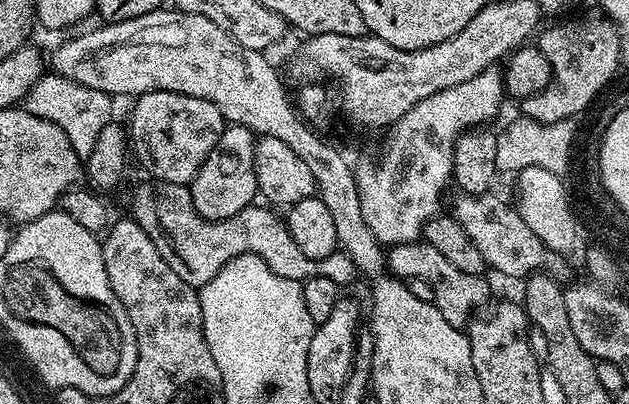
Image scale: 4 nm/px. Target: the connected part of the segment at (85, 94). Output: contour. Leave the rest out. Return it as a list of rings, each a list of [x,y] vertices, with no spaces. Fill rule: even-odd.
[[[57,74],[43,75],[42,79],[36,82],[36,86],[32,86],[32,90],[24,101],[24,107],[29,112],[60,126],[60,130],[68,134],[68,142],[72,142],[72,146],[82,158],[86,158],[92,150],[100,130],[111,122],[110,104],[112,104],[112,98],[107,92],[80,86],[76,81]]]

